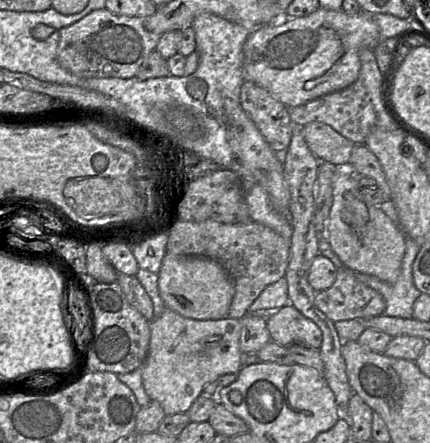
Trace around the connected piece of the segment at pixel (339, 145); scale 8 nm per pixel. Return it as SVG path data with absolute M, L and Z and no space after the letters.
M311 122L301 128L303 137L319 161L338 167L350 167L350 157L355 144L323 122Z

